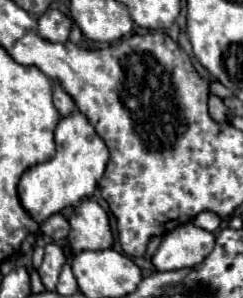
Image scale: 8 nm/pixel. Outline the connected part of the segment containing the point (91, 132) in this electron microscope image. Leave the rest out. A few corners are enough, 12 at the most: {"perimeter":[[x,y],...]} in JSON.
{"perimeter":[[79,110],[17,186],[37,224],[95,192],[109,152]]}

